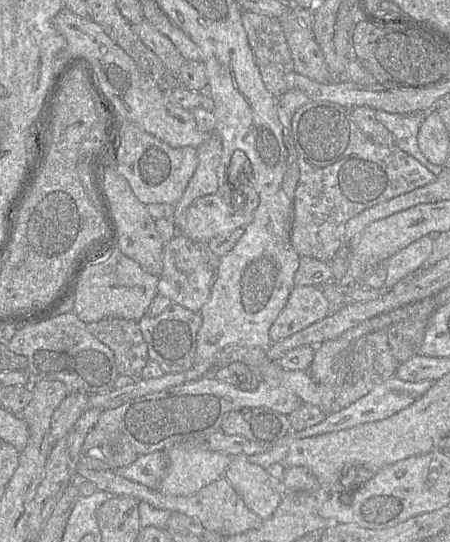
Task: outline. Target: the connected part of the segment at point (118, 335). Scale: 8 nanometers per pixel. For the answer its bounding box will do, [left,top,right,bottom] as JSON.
[86,318,149,375]

